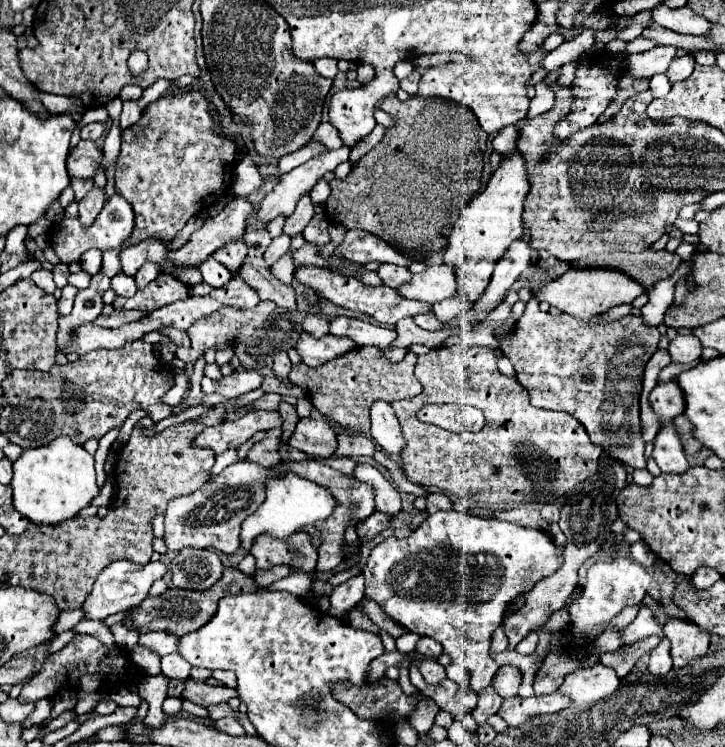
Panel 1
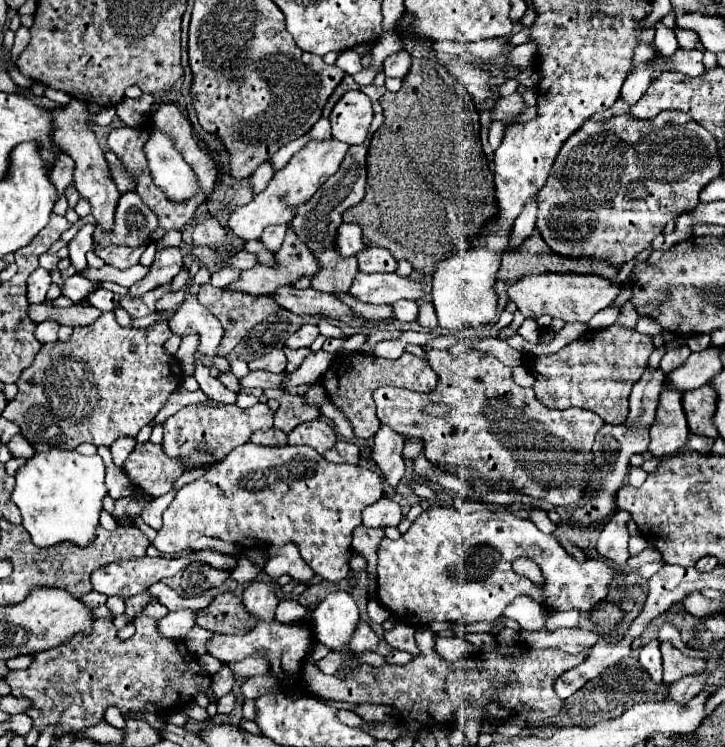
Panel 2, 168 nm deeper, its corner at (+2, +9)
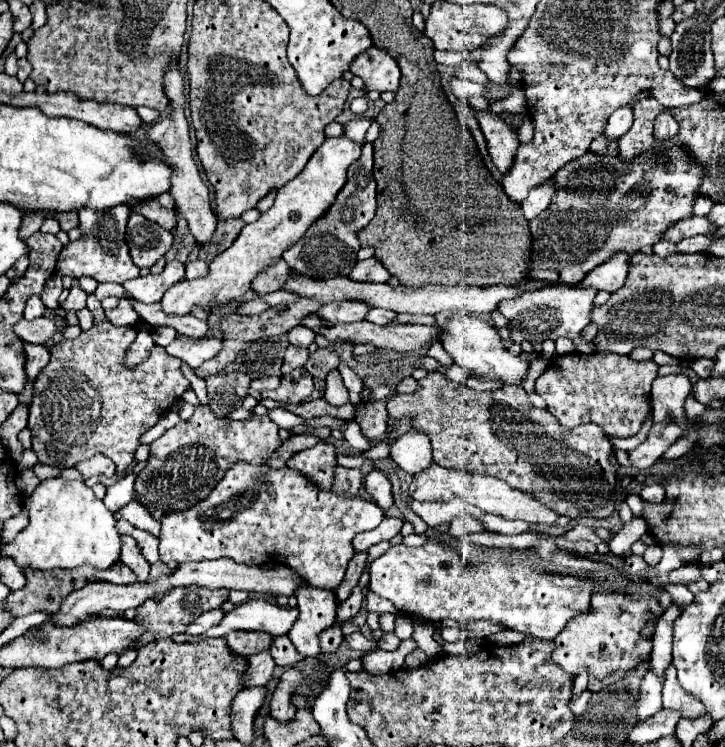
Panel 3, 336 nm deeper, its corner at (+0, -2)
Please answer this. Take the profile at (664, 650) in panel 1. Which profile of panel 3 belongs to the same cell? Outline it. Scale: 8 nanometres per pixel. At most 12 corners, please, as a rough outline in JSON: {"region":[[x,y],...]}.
{"region":[[648,670],[638,700],[638,718],[662,708],[662,682]]}

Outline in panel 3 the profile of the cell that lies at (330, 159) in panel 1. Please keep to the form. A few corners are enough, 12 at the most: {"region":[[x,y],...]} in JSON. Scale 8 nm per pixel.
{"region":[[328,138],[272,208],[208,274],[172,284],[162,308],[240,302],[250,280],[324,214],[360,158]]}

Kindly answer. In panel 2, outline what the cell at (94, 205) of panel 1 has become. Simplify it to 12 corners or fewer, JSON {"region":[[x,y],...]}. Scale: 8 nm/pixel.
{"region":[[86,225],[68,243],[76,273],[86,269],[86,253],[94,249],[94,225]]}

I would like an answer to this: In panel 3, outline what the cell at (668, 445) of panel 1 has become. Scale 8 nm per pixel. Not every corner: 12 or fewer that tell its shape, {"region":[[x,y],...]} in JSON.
{"region":[[684,374],[652,382],[654,426],[630,450],[634,468],[654,466],[688,430]]}

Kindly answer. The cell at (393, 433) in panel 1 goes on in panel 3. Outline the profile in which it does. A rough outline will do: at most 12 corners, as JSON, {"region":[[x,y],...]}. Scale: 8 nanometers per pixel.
{"region":[[372,470],[364,480],[370,498],[382,510],[392,506],[392,484]]}

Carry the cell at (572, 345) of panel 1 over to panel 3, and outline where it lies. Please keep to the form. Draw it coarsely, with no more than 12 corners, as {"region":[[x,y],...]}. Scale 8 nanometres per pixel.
{"region":[[556,356],[536,392],[562,426],[628,438],[648,416],[654,360]]}

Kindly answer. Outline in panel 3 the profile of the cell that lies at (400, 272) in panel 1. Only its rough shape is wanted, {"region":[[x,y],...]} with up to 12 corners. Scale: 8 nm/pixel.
{"region":[[370,258],[356,262],[356,282],[388,282],[390,272]]}

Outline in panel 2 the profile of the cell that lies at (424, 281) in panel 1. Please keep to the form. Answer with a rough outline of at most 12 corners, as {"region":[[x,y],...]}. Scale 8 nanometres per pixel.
{"region":[[356,273],[348,291],[372,305],[424,297],[396,273]]}

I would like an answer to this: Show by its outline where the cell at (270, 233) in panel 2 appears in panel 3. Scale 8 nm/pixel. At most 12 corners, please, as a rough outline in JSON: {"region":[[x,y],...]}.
{"region":[[283,258],[252,280],[254,292],[280,290],[290,275]]}

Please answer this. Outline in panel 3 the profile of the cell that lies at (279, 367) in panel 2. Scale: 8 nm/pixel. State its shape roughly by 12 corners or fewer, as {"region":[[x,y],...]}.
{"region":[[264,376],[252,380],[250,388],[274,390],[280,384],[280,376]]}

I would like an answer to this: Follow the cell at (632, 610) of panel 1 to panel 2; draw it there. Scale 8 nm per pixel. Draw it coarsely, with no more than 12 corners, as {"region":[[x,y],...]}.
{"region":[[516,597],[502,615],[520,629],[544,629],[546,611],[530,597]]}

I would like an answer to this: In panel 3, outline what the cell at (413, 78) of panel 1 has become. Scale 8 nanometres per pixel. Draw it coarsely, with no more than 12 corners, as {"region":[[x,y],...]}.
{"region":[[370,46],[352,64],[370,90],[400,88],[398,62]]}

